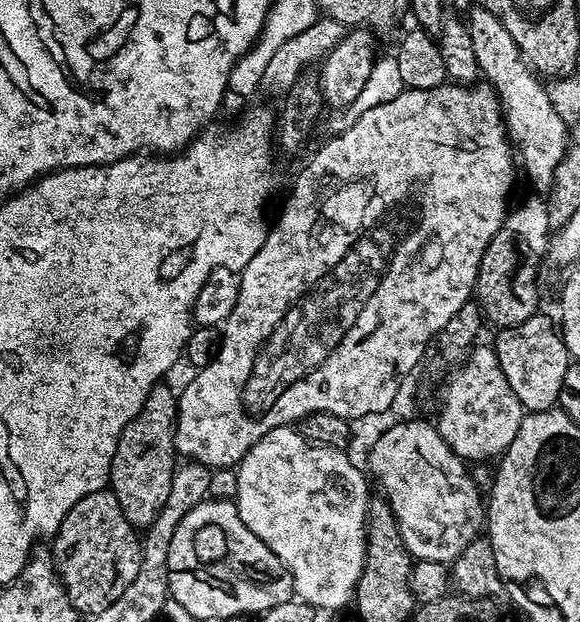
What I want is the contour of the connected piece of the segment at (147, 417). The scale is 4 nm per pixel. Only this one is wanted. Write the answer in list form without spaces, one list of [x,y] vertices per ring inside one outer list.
[[[156,384],[147,394],[136,418],[127,422],[123,434],[119,434],[119,442],[109,467],[108,487],[115,498],[119,498],[123,514],[127,514],[138,530],[154,527],[157,515],[163,510],[167,494],[170,493],[172,476],[179,464],[175,446],[178,393],[172,392],[167,384]]]

